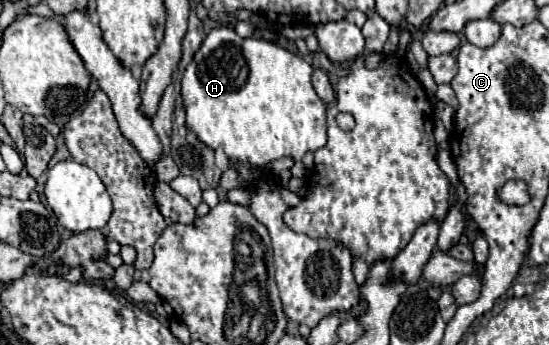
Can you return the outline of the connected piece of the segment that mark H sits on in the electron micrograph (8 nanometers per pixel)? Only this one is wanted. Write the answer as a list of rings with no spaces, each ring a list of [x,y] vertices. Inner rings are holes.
[[[231,26],[215,28],[183,72],[181,94],[187,108],[187,126],[191,126],[199,140],[207,142],[213,150],[223,148],[231,160],[247,162],[253,168],[263,168],[283,156],[301,160],[307,150],[317,150],[327,142],[325,104],[313,90],[311,72],[313,68],[305,58],[273,42],[241,38]]]

